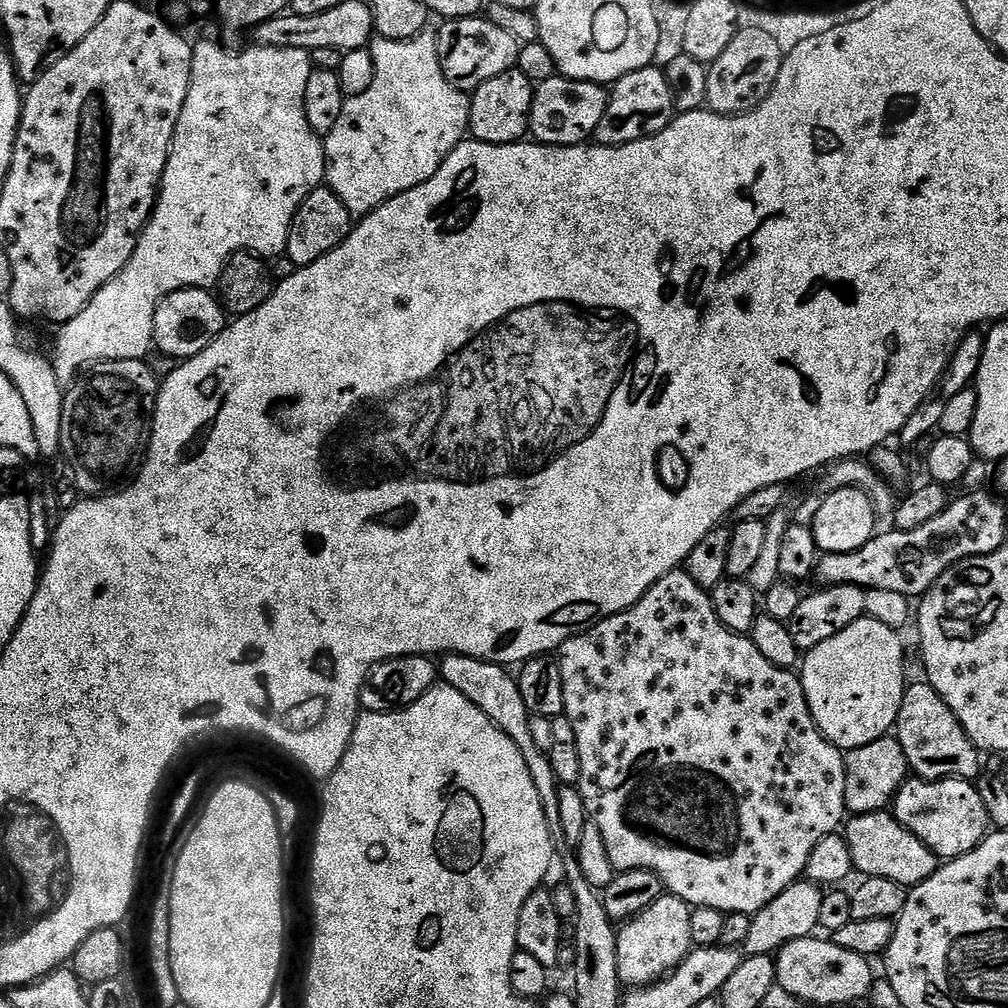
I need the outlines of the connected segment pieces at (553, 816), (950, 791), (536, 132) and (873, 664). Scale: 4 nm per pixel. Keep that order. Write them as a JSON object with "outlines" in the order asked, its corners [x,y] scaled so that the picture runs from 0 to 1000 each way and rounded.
{"outlines":[[[[462,649],[441,650],[435,659],[436,674],[450,685],[462,688],[462,692],[466,692],[466,696],[470,696],[470,700],[474,700],[474,704],[478,704],[482,712],[486,712],[486,716],[490,716],[490,720],[498,724],[498,728],[502,728],[512,737],[518,752],[522,752],[522,760],[526,764],[526,776],[530,776],[530,784],[534,784],[534,792],[538,792],[538,804],[542,808],[542,815],[546,819],[548,828],[556,831],[558,815],[554,812],[554,788],[558,779],[550,768],[550,760],[546,760],[544,747],[534,744],[534,740],[530,737],[526,724],[528,707],[522,704],[515,674],[504,667],[507,666],[501,660],[466,653]]],[[[902,772],[891,784],[887,795],[889,813],[903,827],[907,827],[934,854],[939,855],[969,841],[982,824],[978,800],[974,800],[974,792],[970,792],[970,784],[963,774],[915,774]]],[[[551,74],[545,79],[537,79],[531,84],[524,118],[527,138],[534,143],[545,143],[551,147],[561,147],[586,140],[591,134],[593,121],[601,113],[604,88],[598,83],[584,79],[565,79],[562,75]]],[[[858,613],[797,648],[792,670],[800,696],[812,724],[827,741],[859,740],[888,723],[899,682],[893,631],[890,624]]]]}

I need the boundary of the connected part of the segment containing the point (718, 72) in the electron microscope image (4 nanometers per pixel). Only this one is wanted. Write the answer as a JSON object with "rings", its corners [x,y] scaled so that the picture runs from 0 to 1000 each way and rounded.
{"rings":[[[735,27],[730,37],[712,54],[707,63],[701,64],[700,103],[713,115],[732,115],[753,105],[768,89],[780,53],[772,48],[767,36],[757,30]]]}

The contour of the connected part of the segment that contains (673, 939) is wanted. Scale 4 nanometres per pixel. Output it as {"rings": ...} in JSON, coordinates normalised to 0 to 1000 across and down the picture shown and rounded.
{"rings":[[[660,887],[641,899],[641,903],[637,903],[628,913],[618,914],[611,927],[616,977],[642,978],[669,963],[688,940],[685,931],[686,910],[687,901],[680,893]]]}

